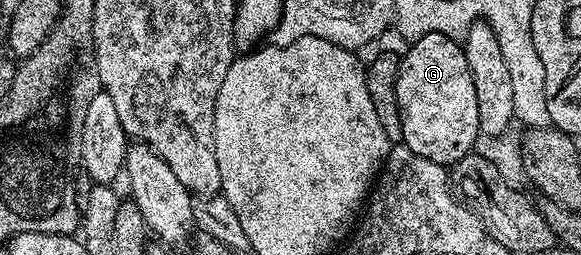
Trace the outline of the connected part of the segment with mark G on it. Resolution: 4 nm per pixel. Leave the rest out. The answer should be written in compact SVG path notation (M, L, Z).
M428 33L413 40L404 54L396 77L402 143L412 153L428 157L428 161L452 165L460 157L471 154L475 150L474 142L480 139L476 85L472 85L463 44L444 33Z

